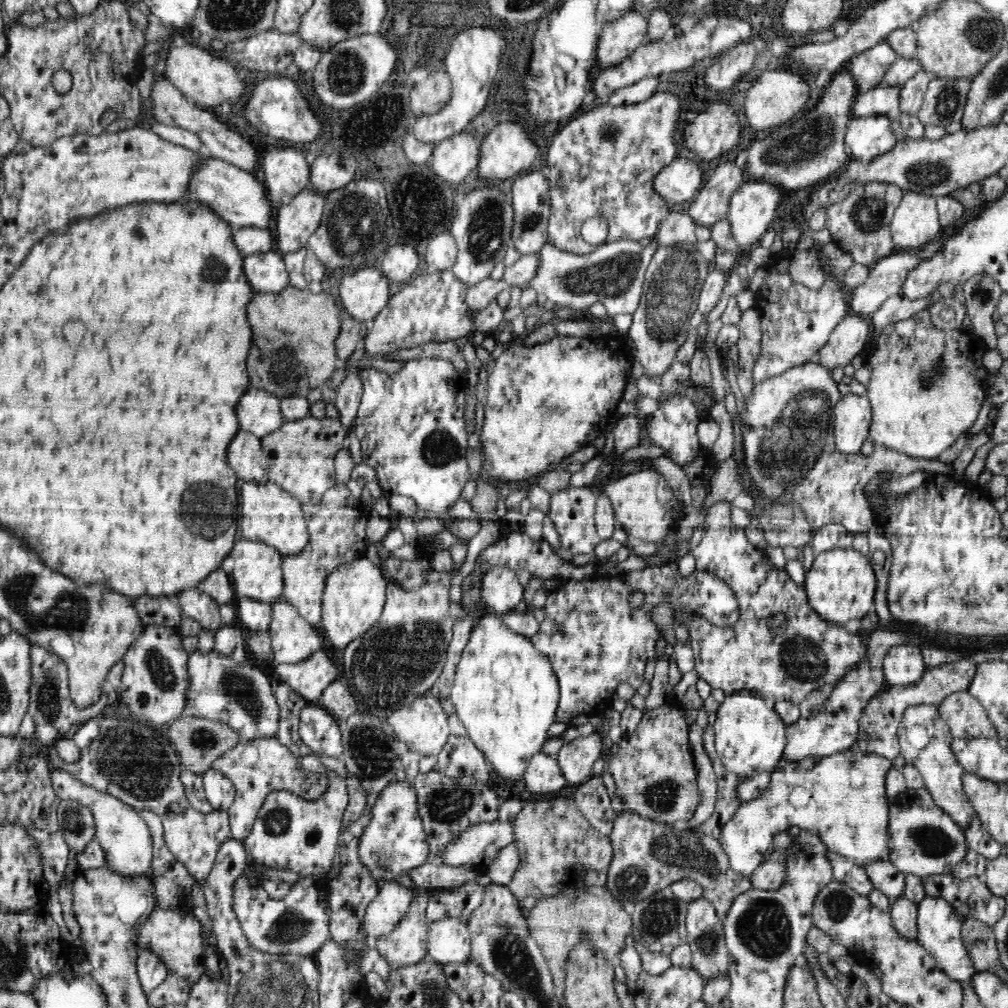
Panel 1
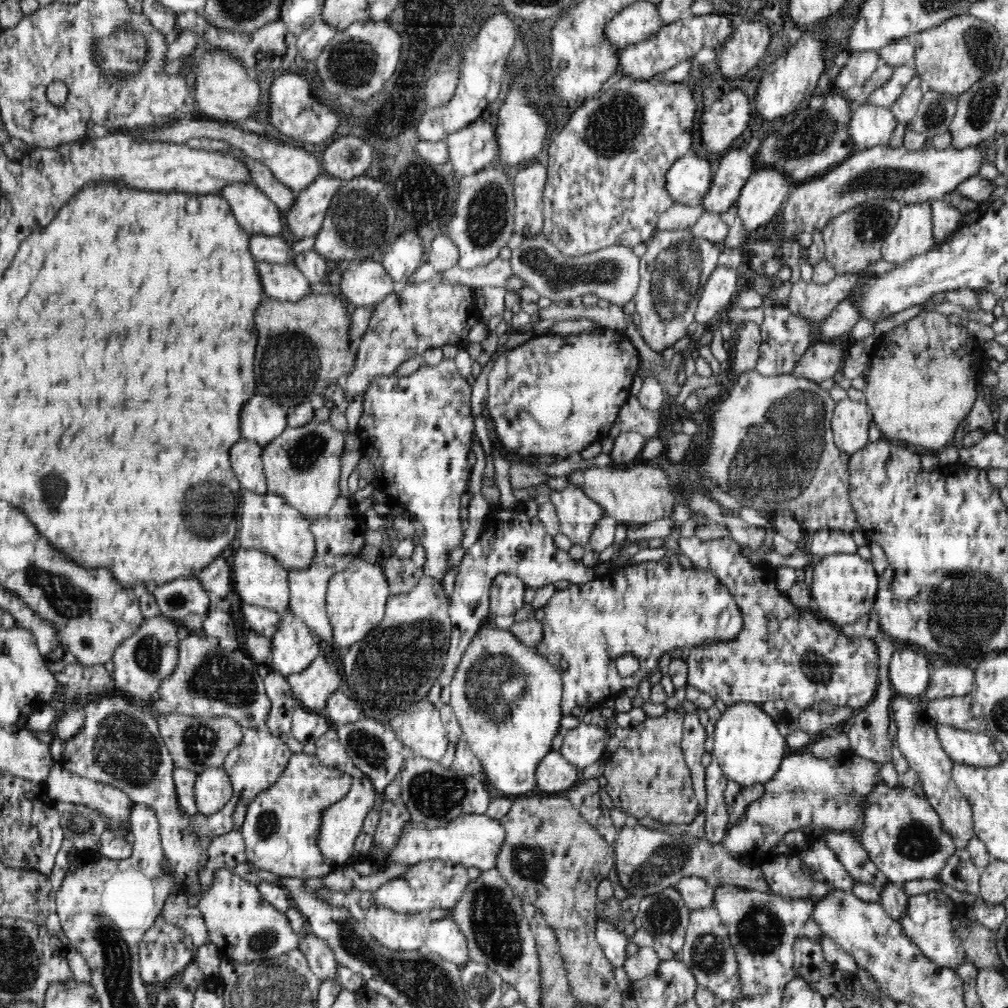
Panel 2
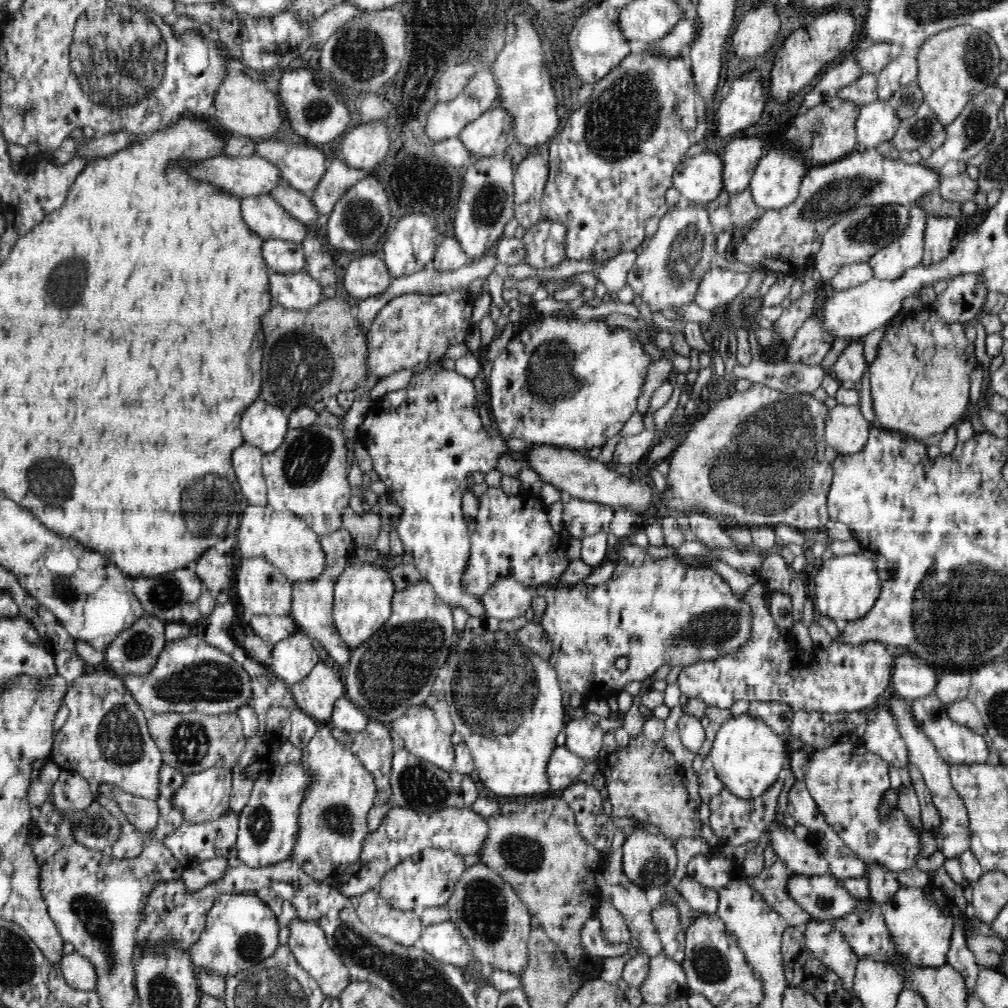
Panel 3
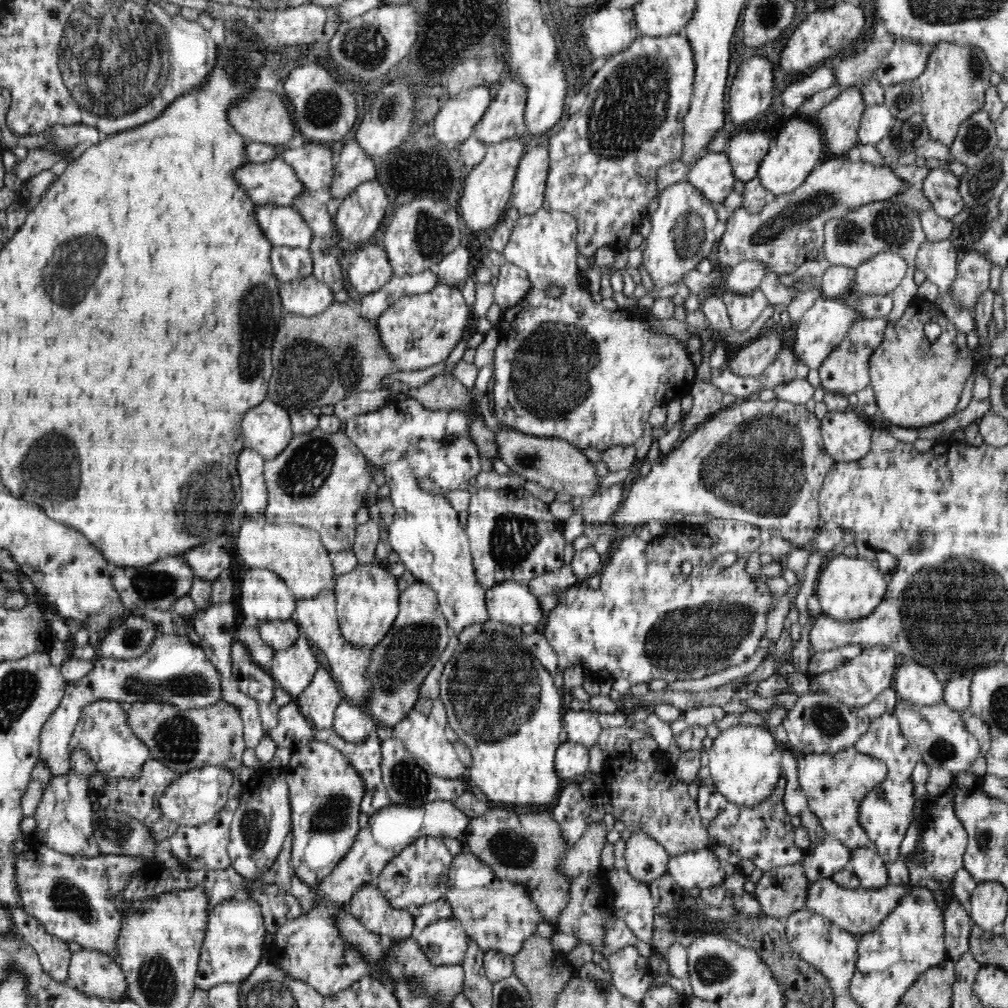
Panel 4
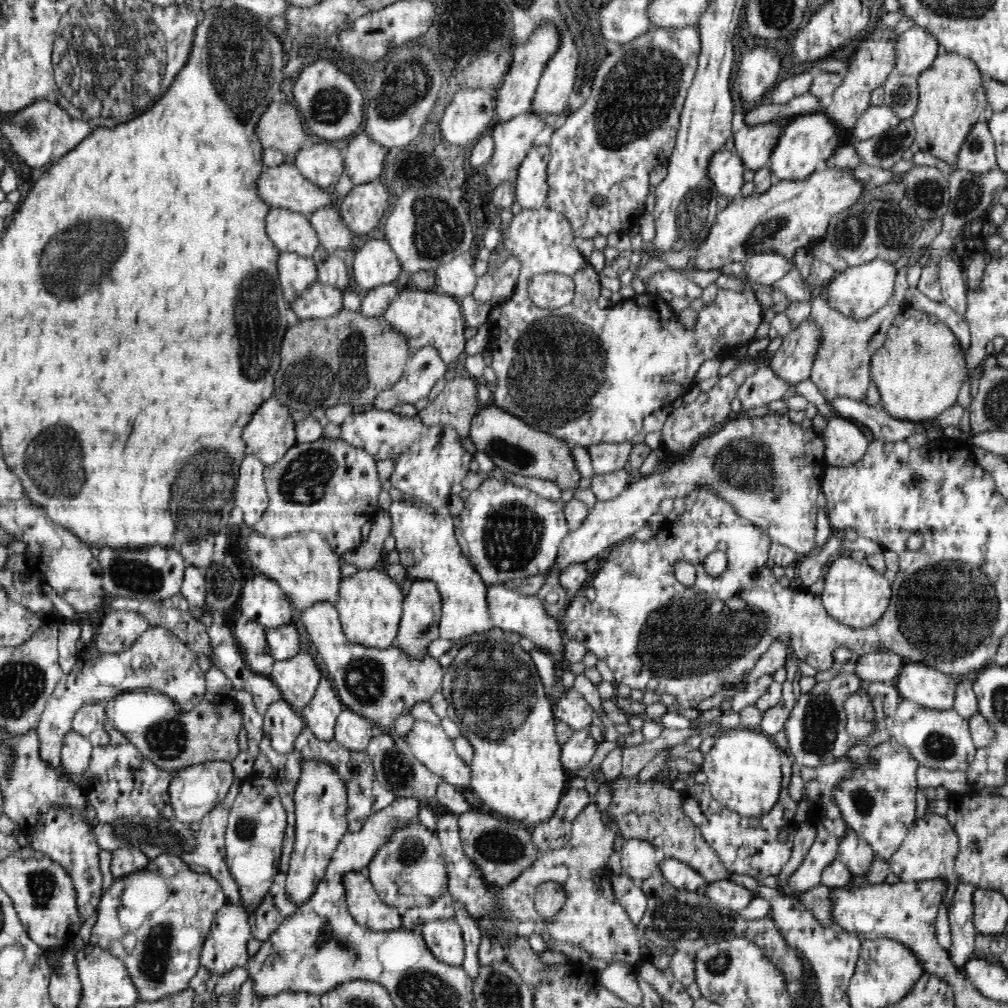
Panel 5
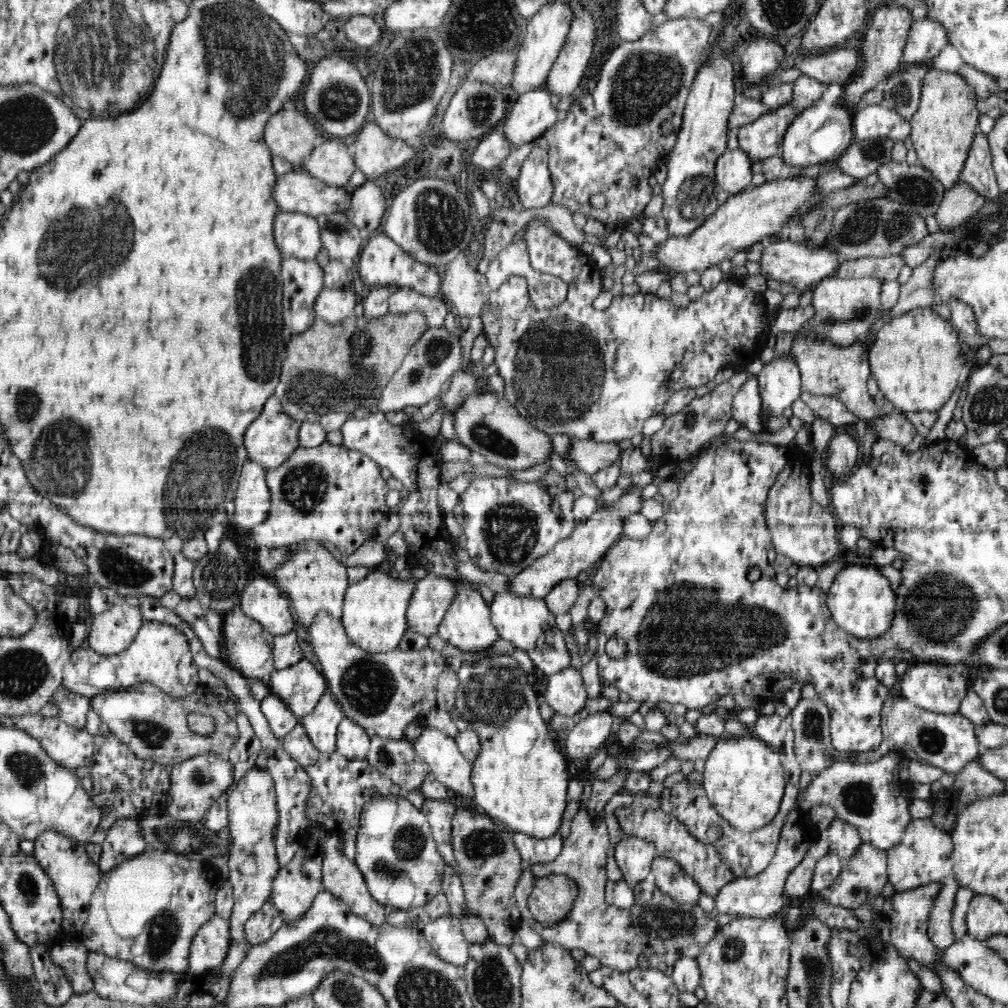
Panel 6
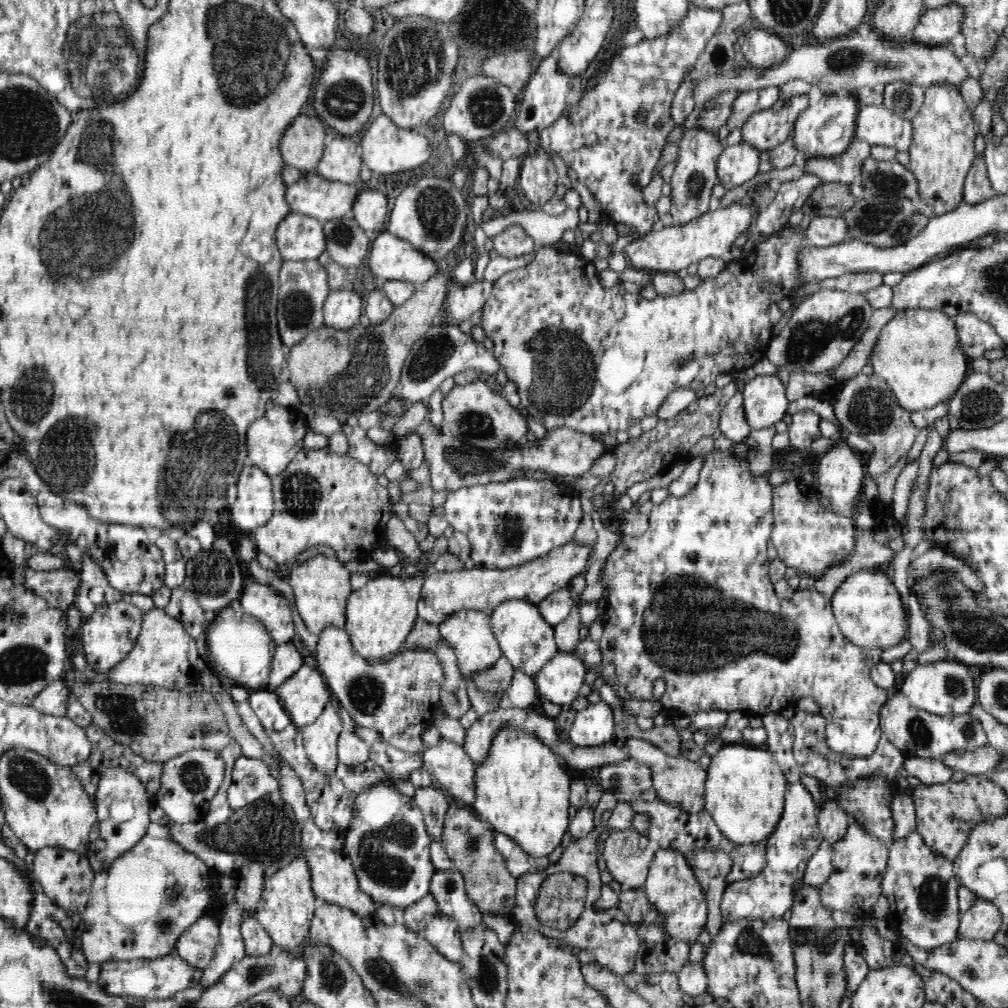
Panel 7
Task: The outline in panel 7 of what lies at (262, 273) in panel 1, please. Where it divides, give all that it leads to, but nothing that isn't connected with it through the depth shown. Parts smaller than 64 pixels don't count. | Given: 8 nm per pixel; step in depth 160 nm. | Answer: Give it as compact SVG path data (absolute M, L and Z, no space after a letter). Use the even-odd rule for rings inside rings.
M349 286L331 291L322 306L322 314L324 324L328 327L338 330L355 328L362 316L362 299Z

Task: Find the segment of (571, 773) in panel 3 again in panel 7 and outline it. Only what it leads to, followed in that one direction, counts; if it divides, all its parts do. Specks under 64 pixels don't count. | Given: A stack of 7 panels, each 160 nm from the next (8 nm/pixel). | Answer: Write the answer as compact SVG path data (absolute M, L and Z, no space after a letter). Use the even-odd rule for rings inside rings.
M605 701L590 703L576 712L568 734L570 741L576 746L591 747L614 742L612 708Z

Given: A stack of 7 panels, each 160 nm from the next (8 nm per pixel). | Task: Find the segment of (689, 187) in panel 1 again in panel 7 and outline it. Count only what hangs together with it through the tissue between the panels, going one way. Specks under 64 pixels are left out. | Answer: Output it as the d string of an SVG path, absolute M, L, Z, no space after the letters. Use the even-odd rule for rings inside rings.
M744 140L738 144L726 145L717 158L719 184L730 190L752 180L758 174L760 153Z

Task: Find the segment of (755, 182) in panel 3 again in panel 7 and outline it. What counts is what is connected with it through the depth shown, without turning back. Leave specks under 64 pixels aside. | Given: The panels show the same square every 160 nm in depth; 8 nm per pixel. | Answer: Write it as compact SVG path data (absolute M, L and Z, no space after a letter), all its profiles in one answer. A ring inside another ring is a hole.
M824 93L818 102L808 105L796 118L791 134L796 149L808 156L808 159L836 157L837 154L842 154L855 137L859 107L859 102L850 94L844 93L843 98L838 98L834 94Z

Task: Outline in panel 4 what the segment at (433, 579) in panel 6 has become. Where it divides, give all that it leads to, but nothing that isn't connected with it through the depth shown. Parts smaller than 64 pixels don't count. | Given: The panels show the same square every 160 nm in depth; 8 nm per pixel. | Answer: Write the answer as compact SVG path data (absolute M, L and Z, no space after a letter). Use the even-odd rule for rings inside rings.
M415 581L398 596L399 612L389 634L370 650L370 666L366 677L372 679L372 692L363 708L379 720L380 725L393 727L402 722L413 709L421 684L439 661L452 637L445 616L439 607L437 594L429 584Z

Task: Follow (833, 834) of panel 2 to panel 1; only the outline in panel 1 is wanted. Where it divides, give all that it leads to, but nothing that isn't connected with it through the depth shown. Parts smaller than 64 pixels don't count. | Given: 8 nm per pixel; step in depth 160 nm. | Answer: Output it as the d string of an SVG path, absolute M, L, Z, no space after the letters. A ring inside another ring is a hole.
M888 860L870 861L870 864L864 864L862 868L866 875L870 876L875 890L884 893L894 901L903 896L906 890L906 875L898 871L892 862Z

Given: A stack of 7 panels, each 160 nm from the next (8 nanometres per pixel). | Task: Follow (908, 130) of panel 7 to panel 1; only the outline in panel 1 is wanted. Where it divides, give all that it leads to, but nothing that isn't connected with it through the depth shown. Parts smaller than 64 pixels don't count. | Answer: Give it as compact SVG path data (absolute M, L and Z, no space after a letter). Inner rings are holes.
M887 116L852 117L845 132L845 149L849 158L867 163L890 152L898 139L890 128Z

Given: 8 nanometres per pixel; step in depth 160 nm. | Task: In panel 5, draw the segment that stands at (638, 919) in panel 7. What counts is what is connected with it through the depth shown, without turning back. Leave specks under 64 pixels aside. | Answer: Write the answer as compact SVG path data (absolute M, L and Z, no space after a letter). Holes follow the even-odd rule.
M659 869L639 884L648 899L648 910L637 925L641 962L649 962L658 967L658 970L664 970L670 966L670 958L678 950L695 956L707 944L718 943L720 938L728 940L728 936L732 936L732 924L736 926L738 922L735 912L712 903L705 894L676 889L666 881Z

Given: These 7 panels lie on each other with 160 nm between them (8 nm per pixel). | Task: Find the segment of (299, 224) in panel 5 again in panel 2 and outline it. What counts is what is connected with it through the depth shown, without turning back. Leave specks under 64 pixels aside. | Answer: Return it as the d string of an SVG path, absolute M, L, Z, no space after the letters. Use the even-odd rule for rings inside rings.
M232 182L216 192L224 197L238 224L250 235L280 235L284 220L280 209L252 182Z

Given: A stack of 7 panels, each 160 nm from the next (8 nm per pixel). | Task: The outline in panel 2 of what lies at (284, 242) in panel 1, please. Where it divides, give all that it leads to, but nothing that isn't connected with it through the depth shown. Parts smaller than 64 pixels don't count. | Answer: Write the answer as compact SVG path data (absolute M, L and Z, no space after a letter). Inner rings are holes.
M321 174L316 177L295 199L294 206L286 214L286 224L294 240L317 234L330 208L332 197L344 182Z

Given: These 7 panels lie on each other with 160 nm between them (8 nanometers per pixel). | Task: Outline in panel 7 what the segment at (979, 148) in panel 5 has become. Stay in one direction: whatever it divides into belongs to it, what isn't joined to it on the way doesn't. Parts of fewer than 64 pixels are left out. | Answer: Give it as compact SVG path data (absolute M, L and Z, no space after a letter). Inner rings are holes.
M975 155L975 162L968 172L963 186L963 203L974 205L984 202L996 194L988 176L985 158Z

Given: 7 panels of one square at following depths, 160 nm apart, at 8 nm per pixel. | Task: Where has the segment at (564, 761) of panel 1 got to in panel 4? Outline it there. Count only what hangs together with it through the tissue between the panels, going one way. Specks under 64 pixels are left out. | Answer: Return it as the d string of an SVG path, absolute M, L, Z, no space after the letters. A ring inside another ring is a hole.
M569 709L562 717L567 740L590 748L598 743L598 736L603 729L598 723L597 713L592 710Z

